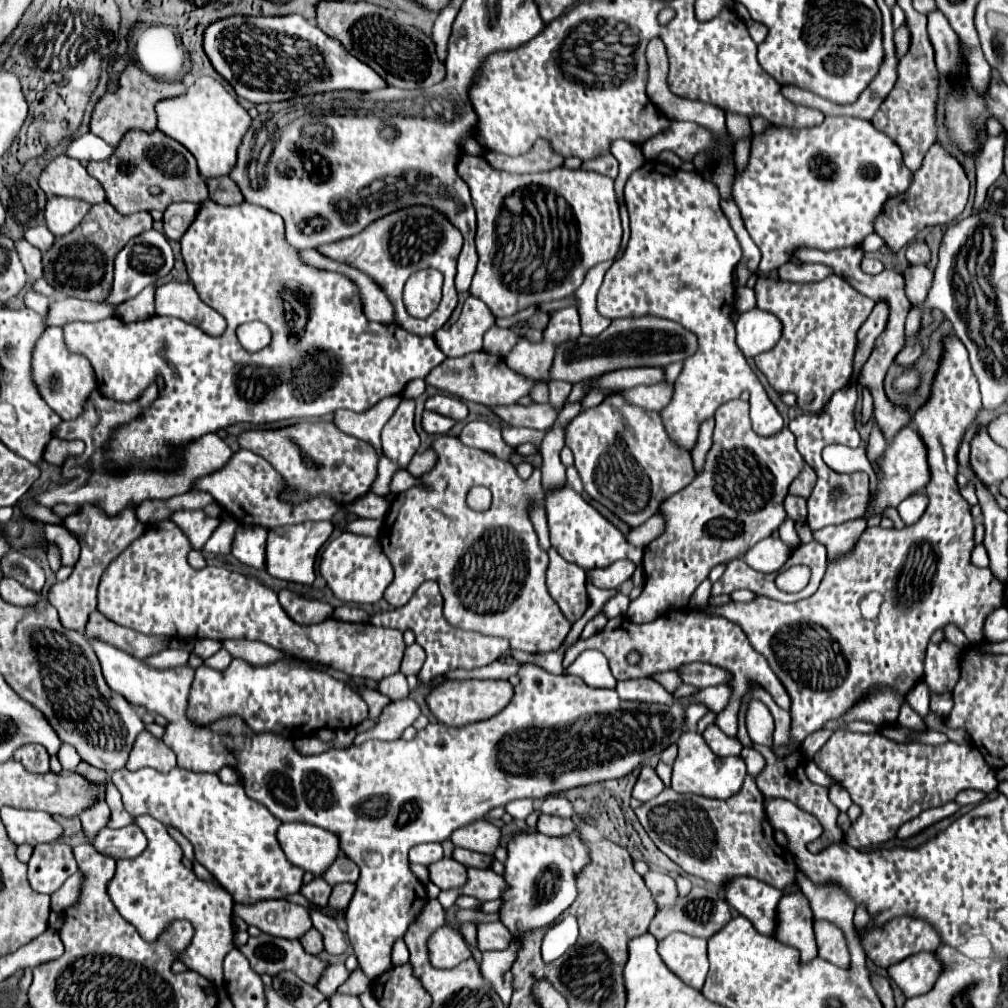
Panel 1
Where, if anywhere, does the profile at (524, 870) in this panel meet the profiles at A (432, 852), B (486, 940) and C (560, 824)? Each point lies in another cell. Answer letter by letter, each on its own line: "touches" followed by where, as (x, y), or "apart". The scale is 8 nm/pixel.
A: apart
B: touches (507, 944)
C: touches (558, 835)

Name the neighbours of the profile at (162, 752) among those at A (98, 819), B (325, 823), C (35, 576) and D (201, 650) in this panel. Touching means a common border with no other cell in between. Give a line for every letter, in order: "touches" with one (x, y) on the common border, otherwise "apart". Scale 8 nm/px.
A: apart
B: touches (171, 749)
C: apart
D: apart

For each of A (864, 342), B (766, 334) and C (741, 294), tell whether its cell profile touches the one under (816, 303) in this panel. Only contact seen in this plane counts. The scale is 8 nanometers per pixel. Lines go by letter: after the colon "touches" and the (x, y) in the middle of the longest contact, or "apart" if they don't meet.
A: touches (855, 342)
B: touches (781, 329)
C: touches (755, 297)

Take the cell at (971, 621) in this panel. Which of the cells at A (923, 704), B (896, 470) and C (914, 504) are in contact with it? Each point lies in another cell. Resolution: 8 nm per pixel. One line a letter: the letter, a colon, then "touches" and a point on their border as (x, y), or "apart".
A: touches (914, 686)
B: touches (926, 455)
C: touches (924, 509)

